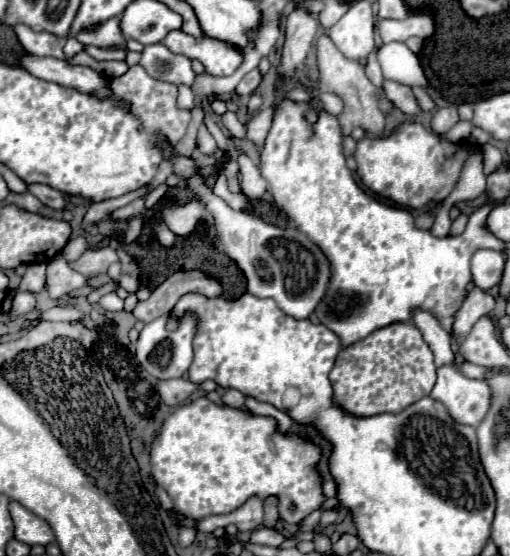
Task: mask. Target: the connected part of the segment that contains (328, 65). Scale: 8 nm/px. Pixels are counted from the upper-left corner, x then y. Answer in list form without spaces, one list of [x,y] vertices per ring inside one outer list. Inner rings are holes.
[[[320,35],[318,43],[316,43],[316,57],[318,57],[318,89],[324,93],[334,93],[342,99],[344,109],[342,113],[336,117],[340,123],[340,129],[344,135],[350,135],[354,127],[364,129],[366,133],[374,133],[374,135],[382,135],[384,133],[384,115],[382,111],[376,107],[376,91],[378,87],[370,83],[370,79],[364,73],[364,65],[352,59],[346,59],[330,41],[328,35]]]

